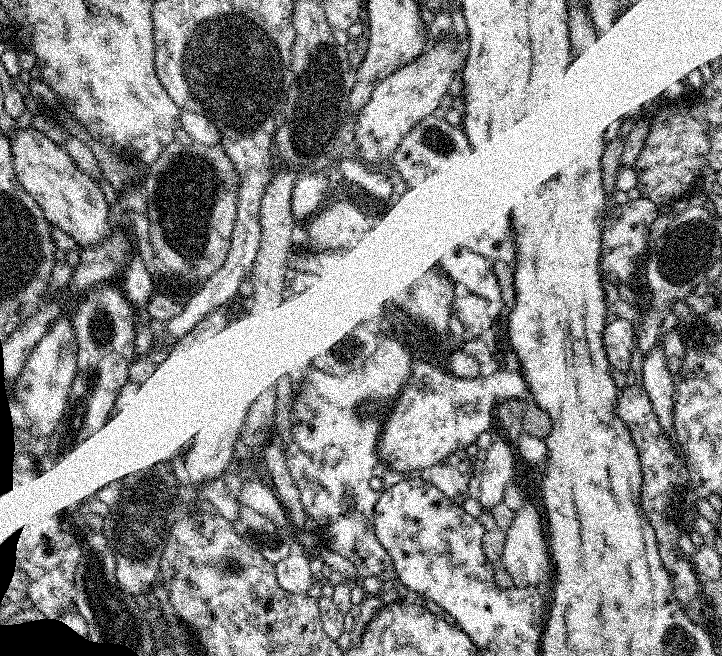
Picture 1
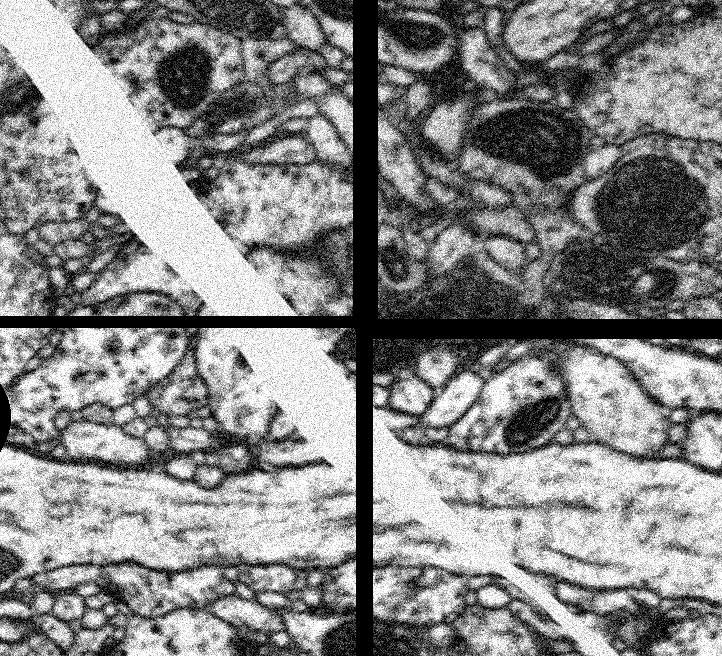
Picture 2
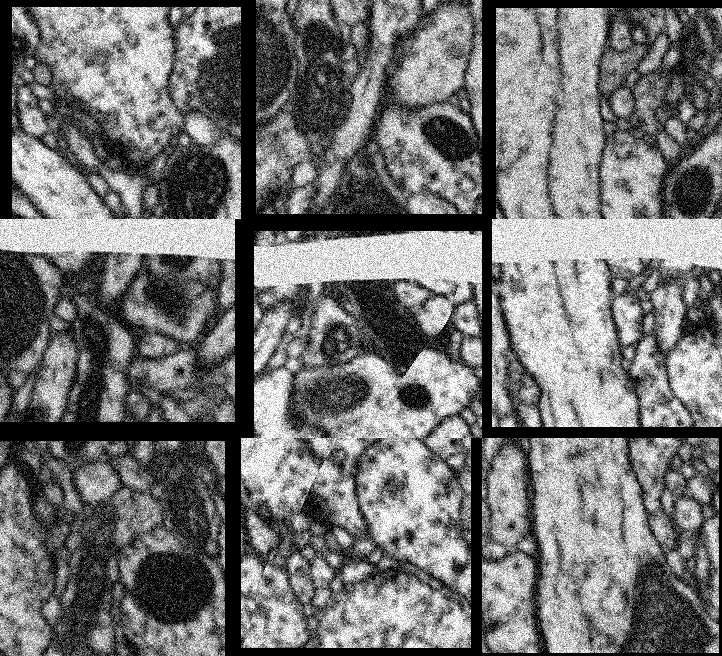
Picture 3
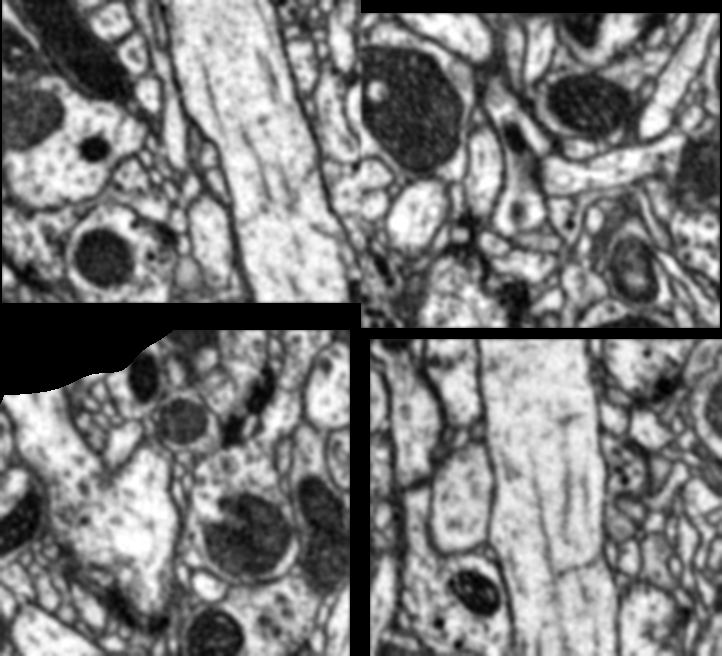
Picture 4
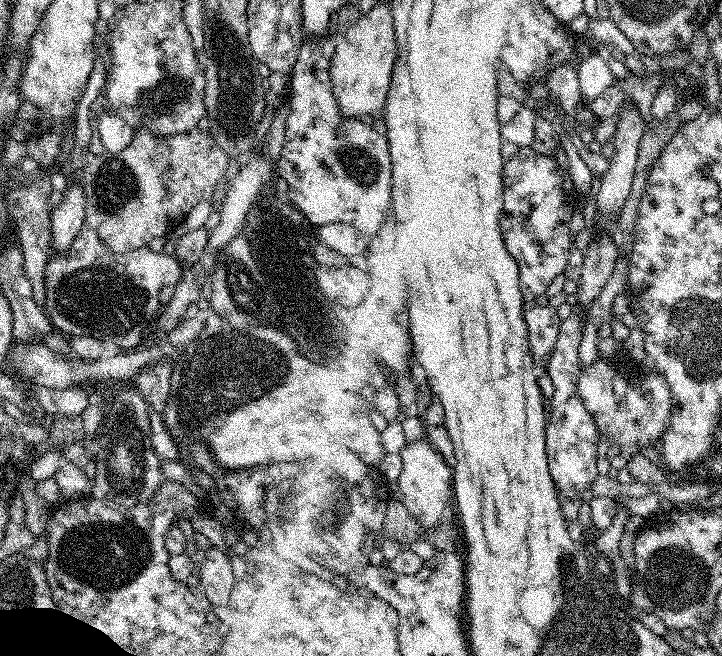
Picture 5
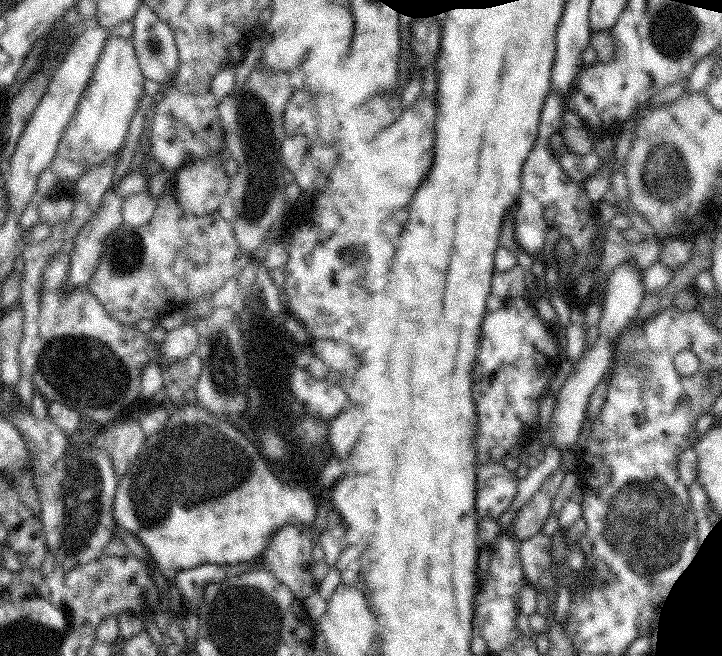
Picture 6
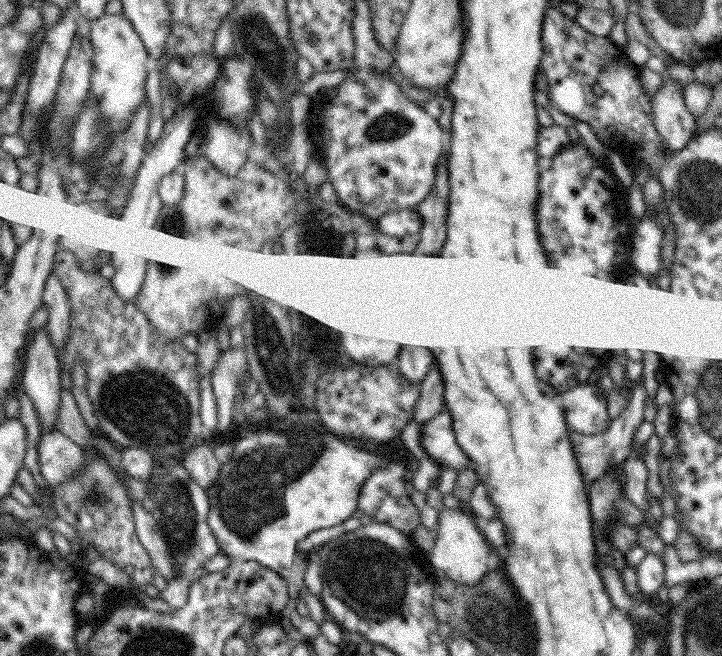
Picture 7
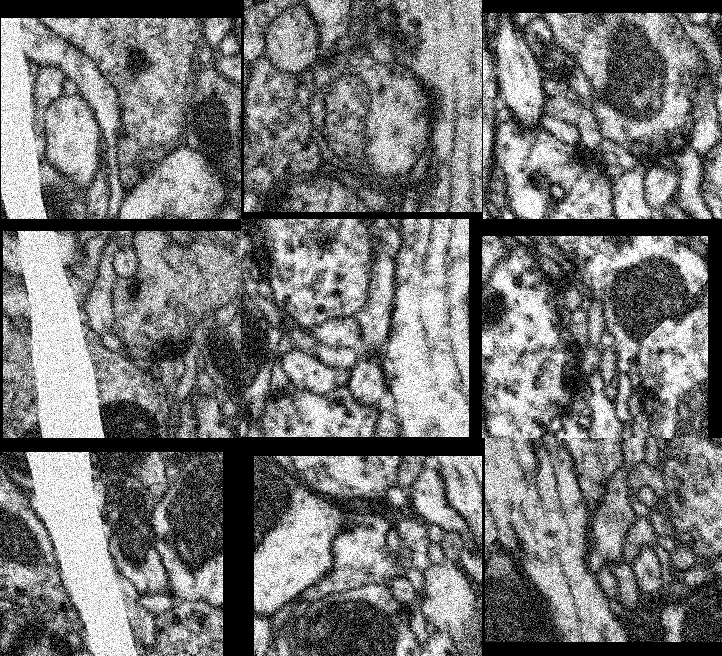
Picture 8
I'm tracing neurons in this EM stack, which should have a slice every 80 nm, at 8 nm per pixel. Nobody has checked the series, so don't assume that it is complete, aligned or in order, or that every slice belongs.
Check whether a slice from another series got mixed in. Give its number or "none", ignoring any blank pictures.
none

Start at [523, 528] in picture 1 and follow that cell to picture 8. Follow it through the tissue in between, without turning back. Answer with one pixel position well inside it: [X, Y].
[449, 605]

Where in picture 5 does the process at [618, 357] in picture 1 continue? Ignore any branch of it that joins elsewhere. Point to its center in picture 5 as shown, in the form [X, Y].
[545, 324]

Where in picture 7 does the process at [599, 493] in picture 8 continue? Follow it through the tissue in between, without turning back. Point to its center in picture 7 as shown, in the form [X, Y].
[597, 453]

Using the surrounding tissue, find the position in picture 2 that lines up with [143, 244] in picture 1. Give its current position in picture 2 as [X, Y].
[485, 90]

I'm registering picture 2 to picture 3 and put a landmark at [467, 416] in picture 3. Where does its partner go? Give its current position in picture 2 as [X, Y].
[209, 410]

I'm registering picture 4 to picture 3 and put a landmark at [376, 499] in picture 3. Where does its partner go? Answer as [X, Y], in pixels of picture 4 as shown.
[89, 268]

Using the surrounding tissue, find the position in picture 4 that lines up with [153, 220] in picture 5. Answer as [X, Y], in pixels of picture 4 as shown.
[629, 18]

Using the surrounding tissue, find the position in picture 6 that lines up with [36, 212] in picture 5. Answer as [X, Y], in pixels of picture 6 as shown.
[39, 270]

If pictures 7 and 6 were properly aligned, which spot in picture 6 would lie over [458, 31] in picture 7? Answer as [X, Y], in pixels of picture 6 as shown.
[439, 152]

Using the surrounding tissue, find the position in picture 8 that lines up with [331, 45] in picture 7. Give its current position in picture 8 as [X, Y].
[290, 150]

